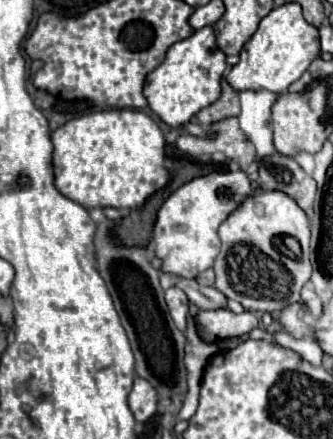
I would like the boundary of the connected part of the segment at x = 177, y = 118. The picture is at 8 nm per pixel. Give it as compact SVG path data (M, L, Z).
M210 26L192 32L186 40L180 40L170 46L166 60L146 76L144 96L150 110L168 126L182 128L192 116L210 106L220 96L220 80L226 70L226 56L216 46L216 36Z

